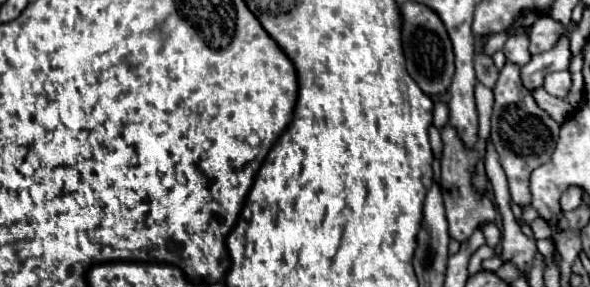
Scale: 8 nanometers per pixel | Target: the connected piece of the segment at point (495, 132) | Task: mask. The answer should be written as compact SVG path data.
M507 61L505 67L501 69L493 93L495 93L495 105L493 105L493 115L491 115L491 139L499 153L499 161L505 169L513 203L517 203L519 207L527 207L527 205L531 205L529 175L533 169L541 167L543 163L547 163L551 159L557 139L559 139L561 125L557 121L553 121L535 103L535 99L531 97L531 93L527 89L523 89L521 79L519 79L519 65L515 65L511 61Z

